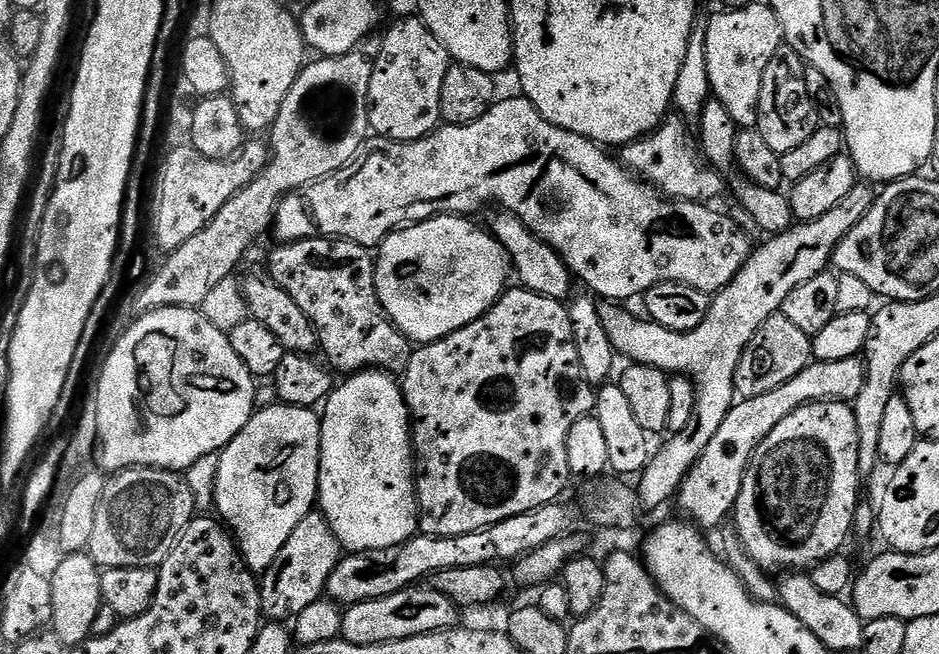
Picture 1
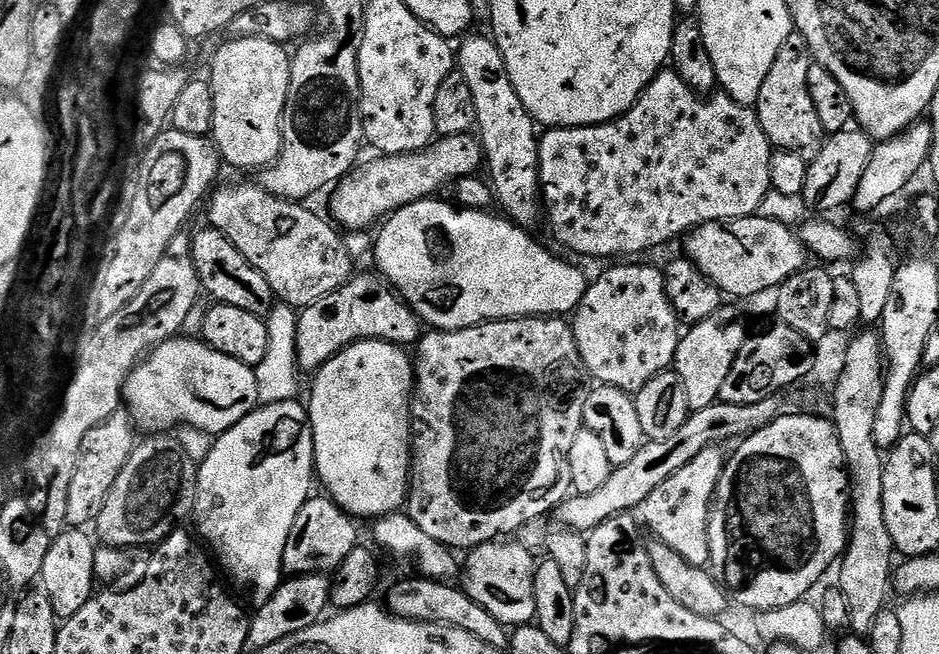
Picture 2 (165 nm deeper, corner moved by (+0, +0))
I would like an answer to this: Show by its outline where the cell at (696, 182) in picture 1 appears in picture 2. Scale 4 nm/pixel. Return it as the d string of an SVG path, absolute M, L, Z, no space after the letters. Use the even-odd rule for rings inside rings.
M665 70L646 86L646 90L634 102L634 106L624 116L605 124L595 124L585 128L550 128L539 137L540 141L540 195L546 209L546 222L552 226L552 236L564 248L577 252L580 256L620 256L616 258L636 258L639 252L648 252L651 248L660 248L671 242L675 236L687 237L698 226L713 222L735 222L755 216L762 206L762 198L772 191L770 182L770 158L774 151L772 143L766 138L766 130L762 130L762 122L758 118L755 107L734 102L724 91L705 98L695 92L675 70Z

